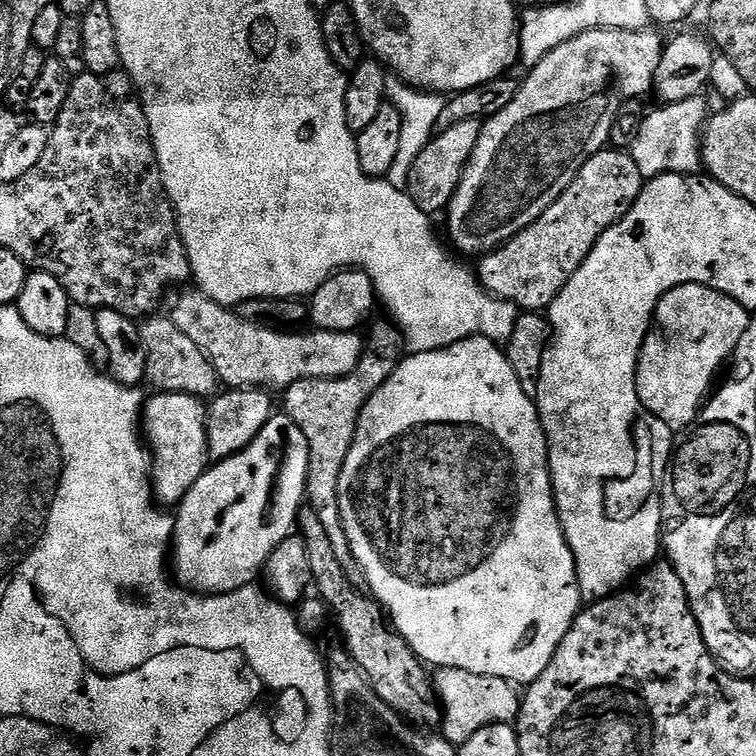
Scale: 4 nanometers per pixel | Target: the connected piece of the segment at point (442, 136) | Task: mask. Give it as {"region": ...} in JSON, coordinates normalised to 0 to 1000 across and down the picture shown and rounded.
{"region":[[[636,160],[606,161],[606,167],[595,167],[595,172],[577,175],[571,187],[561,194],[558,204],[548,209],[548,220],[542,220],[542,235],[540,237],[538,257],[553,272],[553,278],[575,283],[586,282],[593,269],[601,262],[601,257],[608,245],[611,230],[627,204],[627,193],[632,193],[632,177]]]}

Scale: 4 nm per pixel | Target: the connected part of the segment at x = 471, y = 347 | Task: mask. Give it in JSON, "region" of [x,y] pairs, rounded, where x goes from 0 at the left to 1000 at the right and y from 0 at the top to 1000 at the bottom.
{"region":[[[618,444],[615,450],[607,450],[604,455],[598,455],[594,460],[556,463],[549,468],[536,470],[517,500],[487,528],[474,553],[468,585],[463,590],[463,601],[458,601],[458,616],[452,616],[452,632],[447,638],[447,664],[452,669],[452,690],[458,696],[458,712],[463,712],[463,728],[468,728],[468,738],[474,738],[474,749],[479,749],[479,754],[484,759],[485,782],[501,794],[503,803],[516,816],[519,829],[528,836],[530,844],[542,853],[548,865],[556,869],[562,880],[570,881],[573,885],[604,884],[606,886],[622,886],[622,892],[648,892],[653,897],[675,899],[683,907],[705,905],[717,892],[717,886],[722,886],[722,881],[728,881],[728,870],[733,870],[743,844],[749,844],[754,828],[762,820],[762,813],[767,811],[770,803],[767,771],[762,758],[762,739],[754,728],[751,713],[746,710],[746,702],[735,679],[735,660],[730,652],[730,628],[725,620],[725,581],[714,557],[714,545],[709,541],[709,530],[701,522],[693,504],[685,500],[680,484],[675,484],[671,464],[657,451],[644,450],[640,444]]]}

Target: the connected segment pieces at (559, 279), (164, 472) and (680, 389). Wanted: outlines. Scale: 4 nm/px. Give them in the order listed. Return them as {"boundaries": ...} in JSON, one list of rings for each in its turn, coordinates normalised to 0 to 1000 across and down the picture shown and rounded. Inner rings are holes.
{"boundaries":[[[[800,198],[786,204],[770,220],[770,225],[762,228],[759,241],[749,246],[749,251],[733,269],[696,304],[690,304],[680,315],[675,315],[663,328],[655,328],[652,333],[643,333],[634,340],[632,369],[644,386],[659,393],[660,397],[673,397],[684,409],[700,413],[718,414],[730,406],[733,394],[749,378],[751,369],[775,347],[780,331],[812,299],[829,283],[833,272],[844,262],[844,257],[852,249],[854,235],[844,225],[844,214],[825,198]]],[[[208,517],[201,522],[206,524],[197,522],[188,541],[188,571],[201,610],[201,649],[213,668],[233,669],[276,618],[275,542],[266,525],[245,519]]],[[[898,376],[886,382],[868,402],[862,431],[847,460],[845,479],[841,481],[840,511],[852,540],[881,558],[890,571],[909,570],[925,549],[927,534],[935,525],[934,519],[940,517],[944,497],[958,476],[972,467],[993,422],[991,409],[935,376]]]]}

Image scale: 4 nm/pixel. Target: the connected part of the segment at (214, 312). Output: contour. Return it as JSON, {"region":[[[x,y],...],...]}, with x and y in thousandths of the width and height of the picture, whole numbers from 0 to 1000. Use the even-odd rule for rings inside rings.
{"region":[[[263,384],[243,386],[228,402],[225,417],[230,431],[246,442],[278,474],[283,489],[290,497],[290,507],[302,513],[347,513],[351,516],[374,516],[382,513],[396,503],[410,500],[450,500],[463,495],[468,484],[481,467],[483,446],[475,438],[470,439],[425,439],[422,437],[397,437],[390,442],[381,439],[362,439],[358,434],[351,434],[348,427],[332,429],[329,423],[321,423],[316,411],[306,406],[290,402],[270,390]]]}

